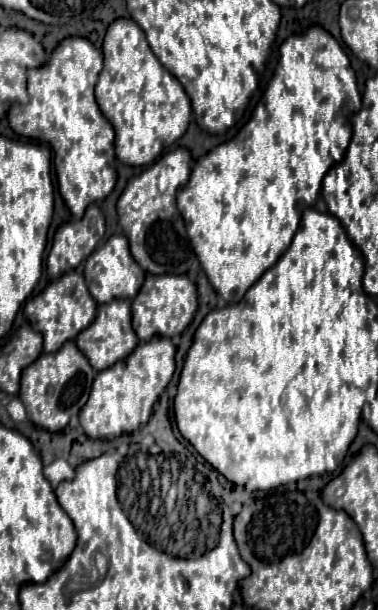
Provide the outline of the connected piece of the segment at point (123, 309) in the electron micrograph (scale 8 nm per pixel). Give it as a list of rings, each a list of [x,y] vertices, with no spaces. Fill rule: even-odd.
[[[114,299],[110,303],[98,305],[96,321],[76,337],[78,349],[86,353],[90,365],[94,365],[96,371],[106,369],[106,365],[114,365],[114,361],[122,361],[122,357],[126,357],[126,353],[130,353],[130,349],[134,349],[138,343],[140,341],[130,321],[130,299]]]

